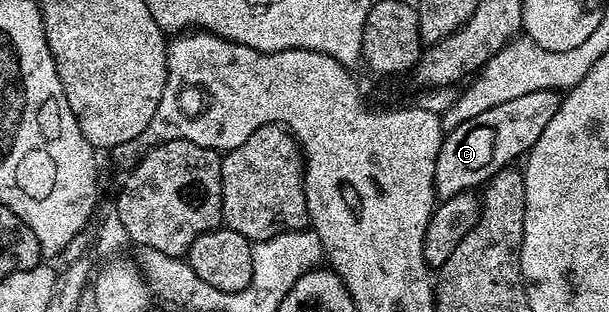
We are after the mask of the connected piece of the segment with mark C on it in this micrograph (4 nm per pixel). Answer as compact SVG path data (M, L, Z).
M553 89L532 91L511 102L491 107L447 132L436 159L435 194L445 199L466 190L477 190L502 169L513 166L517 162L514 160L529 153L536 139L544 135L544 127L548 127L561 102L562 97Z

